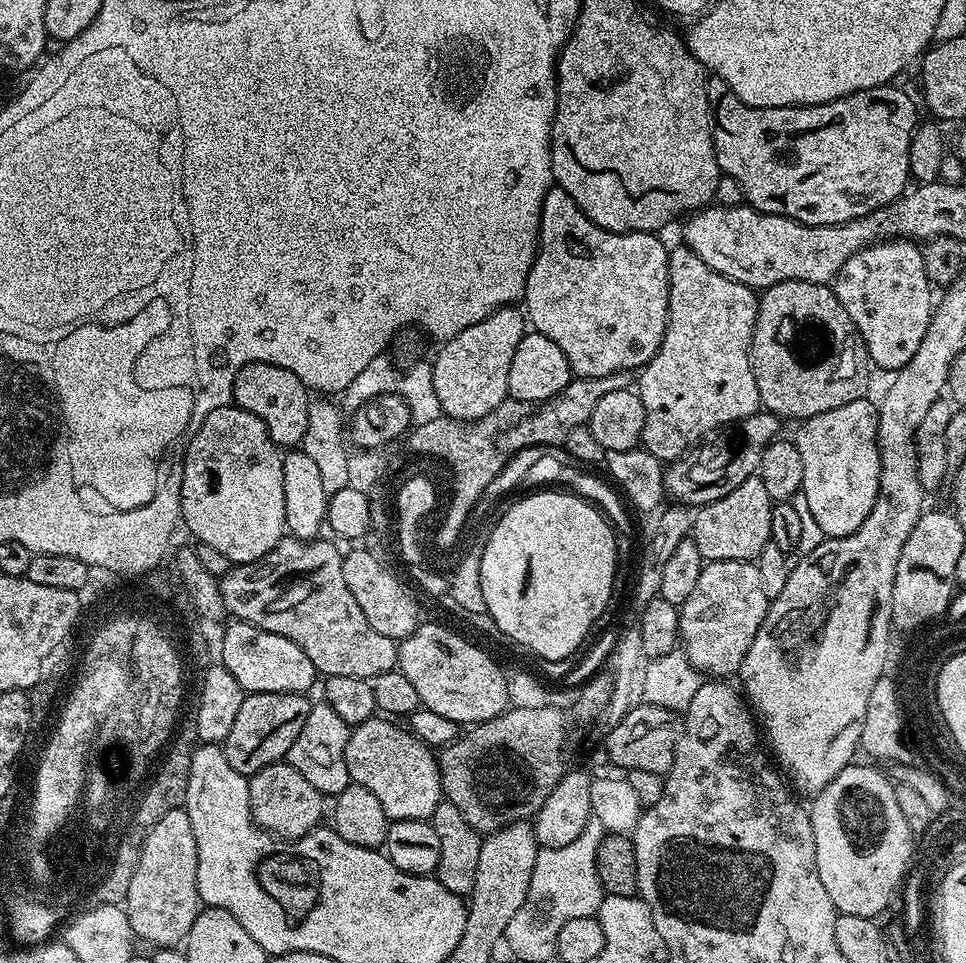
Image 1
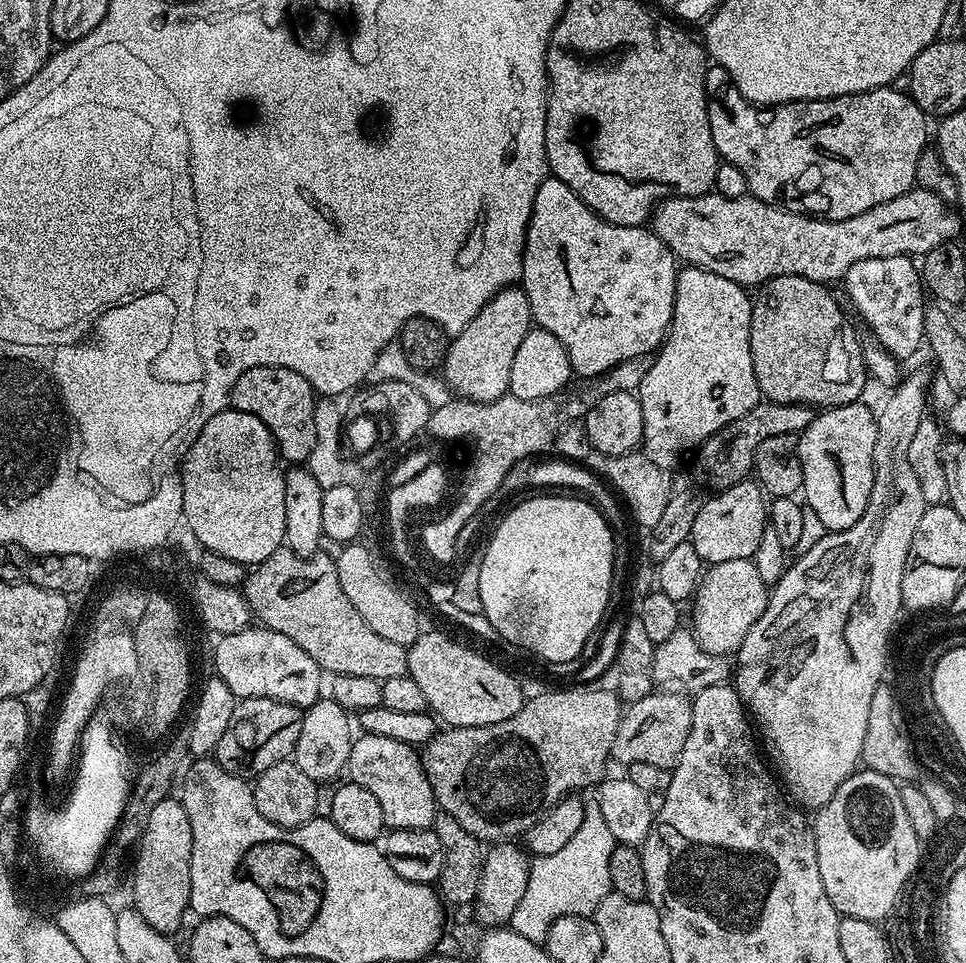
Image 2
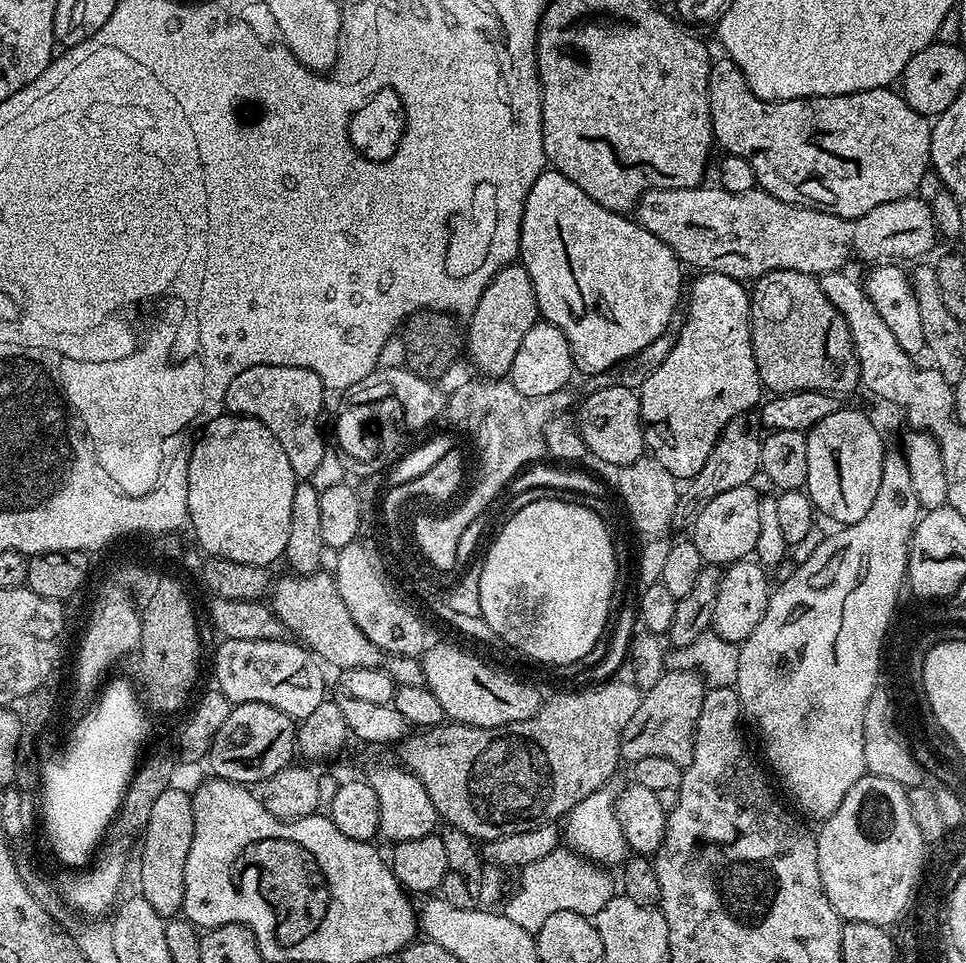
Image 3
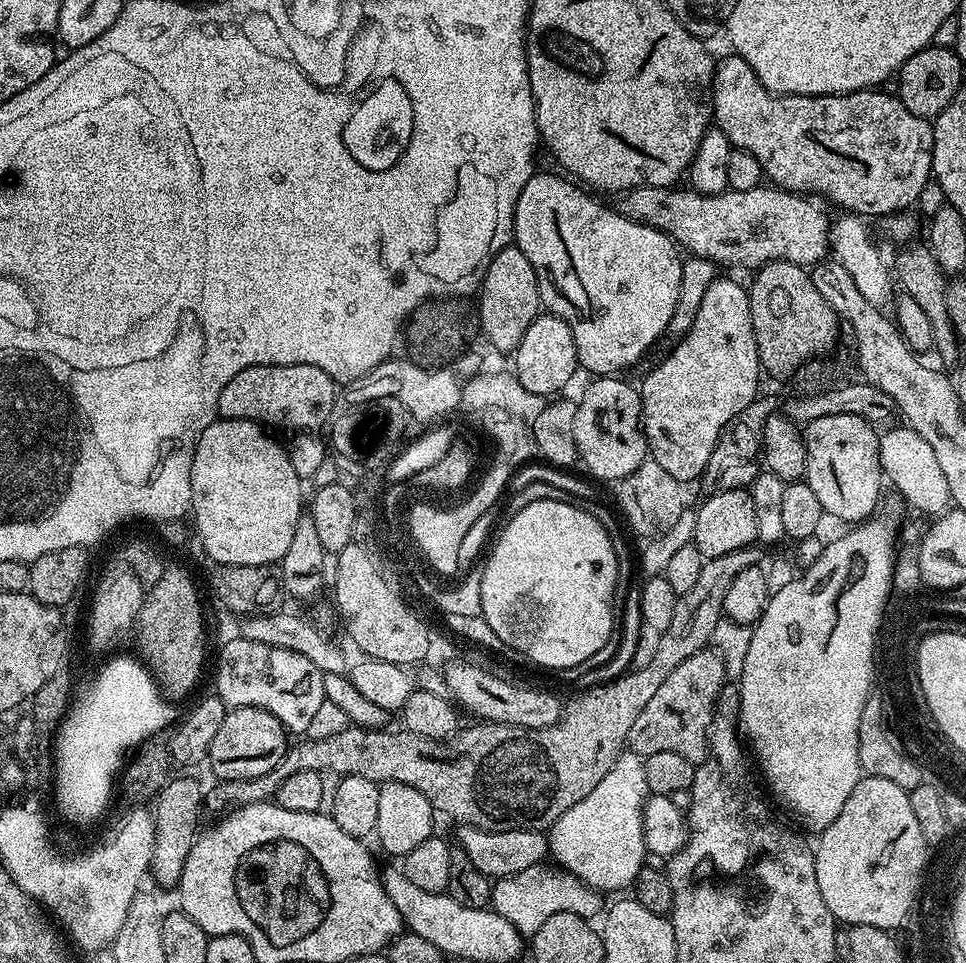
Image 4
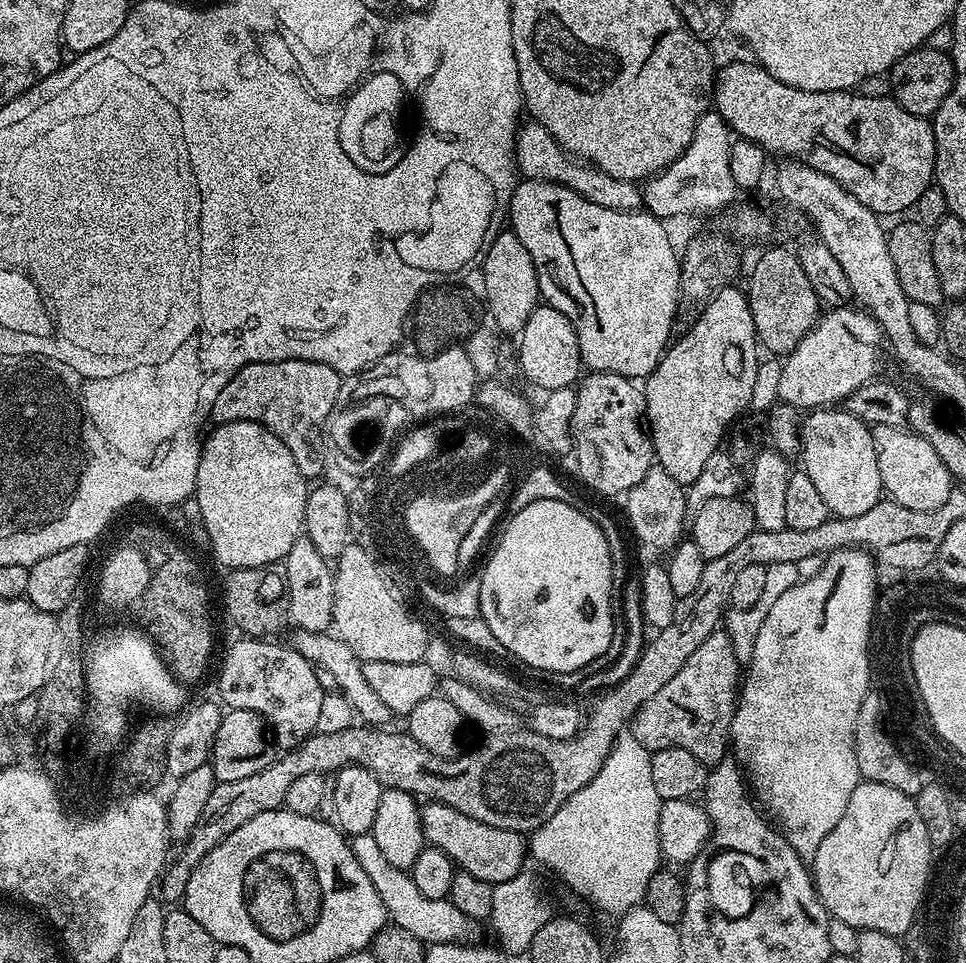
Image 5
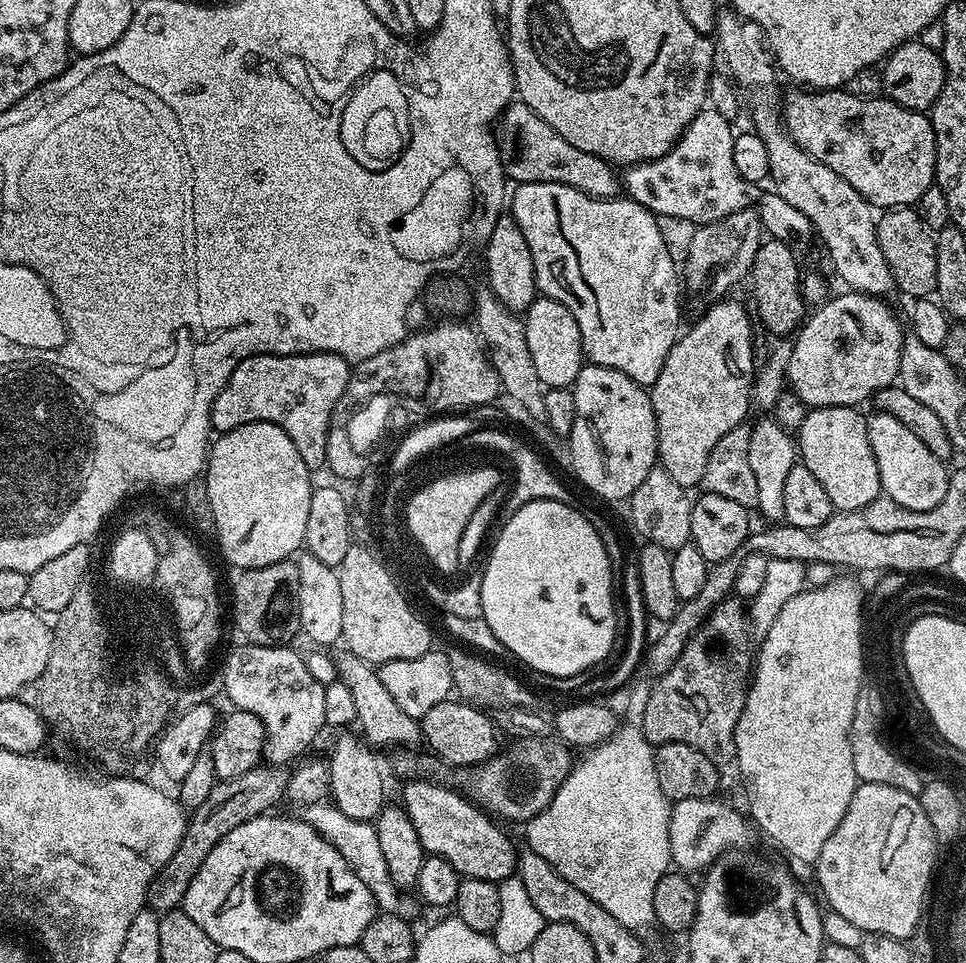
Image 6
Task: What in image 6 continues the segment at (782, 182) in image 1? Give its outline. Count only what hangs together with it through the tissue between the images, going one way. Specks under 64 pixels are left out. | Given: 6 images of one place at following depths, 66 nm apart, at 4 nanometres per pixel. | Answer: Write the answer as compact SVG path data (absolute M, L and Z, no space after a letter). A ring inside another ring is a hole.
M849 90L796 91L800 92L792 92L785 100L784 97L782 100L782 119L788 128L788 133L794 138L794 142L798 142L798 146L802 146L802 150L806 150L806 154L810 154L818 162L830 166L830 170L834 170L834 174L846 178L846 182L850 182L850 186L854 186L854 190L858 190L858 194L862 194L864 200L867 204L872 205L873 209L891 210L915 205L922 198L923 192L934 184L936 179L936 139L934 138L931 119L924 112L915 112L914 109L903 108L889 98L867 100L864 96L855 96L854 93L848 92Z

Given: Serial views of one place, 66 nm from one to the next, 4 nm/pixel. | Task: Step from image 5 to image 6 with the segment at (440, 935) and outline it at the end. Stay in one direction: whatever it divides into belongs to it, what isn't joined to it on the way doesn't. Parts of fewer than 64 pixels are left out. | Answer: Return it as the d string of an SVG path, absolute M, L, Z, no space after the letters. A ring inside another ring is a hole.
M331 802L311 804L305 807L302 819L310 826L314 826L314 830L318 830L318 834L322 838L326 838L330 842L330 846L334 846L334 850L338 850L338 854L342 854L342 858L346 858L346 862L354 870L354 874L358 874L358 878L362 878L362 882L366 882L366 890L370 890L370 894L376 899L376 907L381 913L400 916L406 921L413 919L412 915L416 912L417 901L411 895L398 890L397 886L393 884L390 869L386 866L386 858L382 855L381 848L378 847L375 823L350 818L349 815L342 814L342 810L338 810Z

